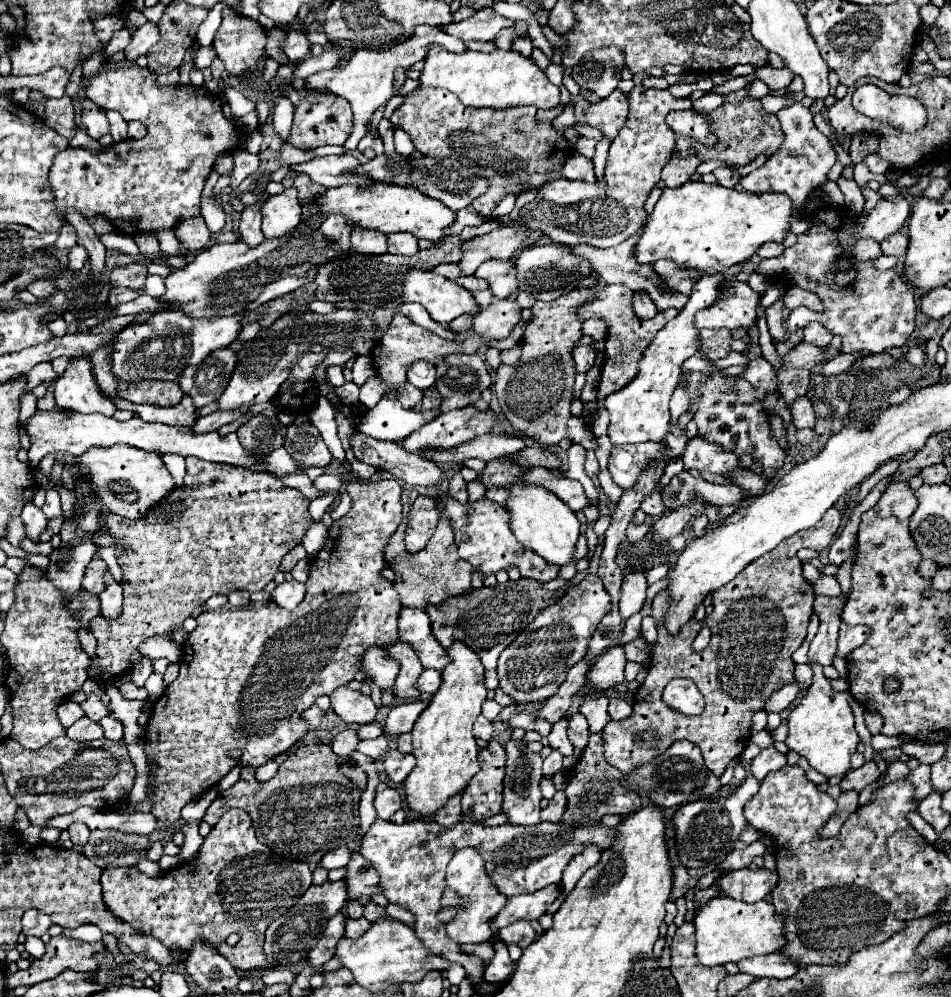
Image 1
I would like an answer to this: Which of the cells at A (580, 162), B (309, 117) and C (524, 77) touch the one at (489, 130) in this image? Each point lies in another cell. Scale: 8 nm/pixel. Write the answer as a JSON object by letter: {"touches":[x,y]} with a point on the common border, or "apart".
{"A":{"touches":[563,163]},"B":"apart","C":{"touches":[477,107]}}

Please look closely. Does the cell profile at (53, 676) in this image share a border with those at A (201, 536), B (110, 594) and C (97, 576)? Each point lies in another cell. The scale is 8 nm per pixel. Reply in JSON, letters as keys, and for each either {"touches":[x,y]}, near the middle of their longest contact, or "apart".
{"A":{"touches":[89,667]},"B":{"touches":[99,604]},"C":{"touches":[90,591]}}

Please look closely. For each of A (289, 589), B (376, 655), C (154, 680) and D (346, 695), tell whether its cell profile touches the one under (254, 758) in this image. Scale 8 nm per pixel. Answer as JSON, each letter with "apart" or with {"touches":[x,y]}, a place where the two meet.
{"A":{"touches":[290,609]},"B":{"touches":[366,652]},"C":{"touches":[164,693]},"D":{"touches":[336,688]}}

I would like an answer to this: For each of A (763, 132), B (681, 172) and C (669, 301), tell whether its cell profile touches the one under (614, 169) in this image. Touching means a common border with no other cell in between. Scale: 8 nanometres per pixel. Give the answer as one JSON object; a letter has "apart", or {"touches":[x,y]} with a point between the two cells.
{"A":{"touches":[675,142]},"B":{"touches":[664,166]},"C":{"touches":[607,247]}}

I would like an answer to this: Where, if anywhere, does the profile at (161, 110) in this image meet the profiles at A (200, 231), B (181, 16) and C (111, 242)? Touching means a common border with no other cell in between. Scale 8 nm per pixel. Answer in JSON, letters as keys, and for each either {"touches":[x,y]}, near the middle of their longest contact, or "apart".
{"A":{"touches":[185,218]},"B":{"touches":[151,71]},"C":{"touches":[124,233]}}

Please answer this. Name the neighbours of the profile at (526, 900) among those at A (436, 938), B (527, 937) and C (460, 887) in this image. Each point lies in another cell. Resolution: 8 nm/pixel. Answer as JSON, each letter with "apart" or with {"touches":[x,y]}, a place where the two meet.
{"A":{"touches":[534,891]},"B":{"touches":[514,922]},"C":{"touches":[498,914]}}

